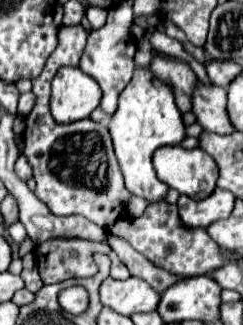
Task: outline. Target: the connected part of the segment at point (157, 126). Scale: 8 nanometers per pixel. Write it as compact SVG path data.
M137 69L133 79L119 97L119 107L111 115L109 131L127 191L133 193L135 197L143 197L149 203L163 201L169 187L157 179L155 169L151 165L151 157L155 149L167 145L179 145L181 139L185 137L181 111L173 101L171 89L157 77L151 77L149 69Z

